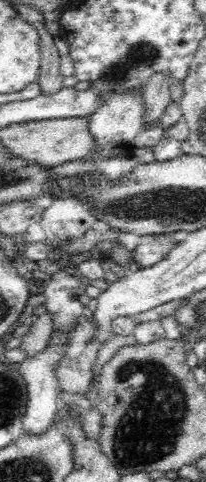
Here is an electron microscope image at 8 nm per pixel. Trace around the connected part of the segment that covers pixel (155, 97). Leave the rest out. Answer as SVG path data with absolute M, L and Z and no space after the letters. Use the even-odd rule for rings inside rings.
M159 73L151 76L143 89L145 117L147 123L160 124L161 118L171 101L171 74Z

